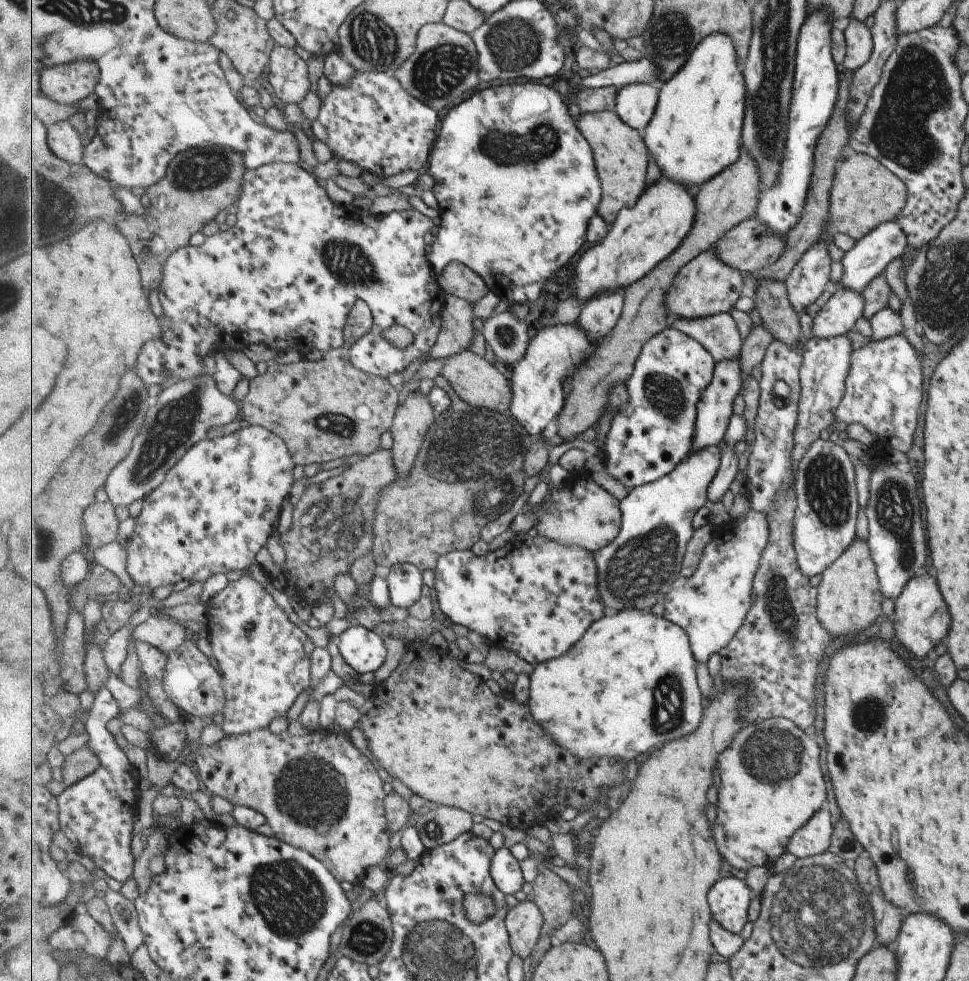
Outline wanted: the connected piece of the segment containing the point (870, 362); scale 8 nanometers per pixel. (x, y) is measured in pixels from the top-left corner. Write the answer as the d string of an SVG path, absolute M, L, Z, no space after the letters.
M902 333L869 341L862 348L852 351L844 396L835 410L835 420L845 424L862 424L874 434L875 440L907 453L911 448L911 435L923 396L921 380L921 358Z

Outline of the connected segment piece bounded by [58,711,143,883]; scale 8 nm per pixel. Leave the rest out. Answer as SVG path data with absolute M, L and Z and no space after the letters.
M90 711L85 722L87 745L100 758L101 766L79 782L60 789L58 803L61 805L62 840L66 850L74 855L88 856L109 877L124 883L132 878L135 870L131 842L137 800L143 791L139 786L137 768L107 730L107 717Z

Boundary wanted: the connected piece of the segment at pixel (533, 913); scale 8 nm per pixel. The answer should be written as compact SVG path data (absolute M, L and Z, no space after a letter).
M534 900L518 902L508 910L506 925L514 954L517 954L521 959L527 958L527 956L531 957L544 930L544 912L540 909L540 906Z

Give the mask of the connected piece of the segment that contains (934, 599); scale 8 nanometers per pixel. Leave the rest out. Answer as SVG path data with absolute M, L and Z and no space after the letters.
M923 574L910 578L893 600L894 612L891 620L895 637L911 655L921 658L928 655L930 648L935 648L939 642L943 642L949 628L949 614L933 576Z

